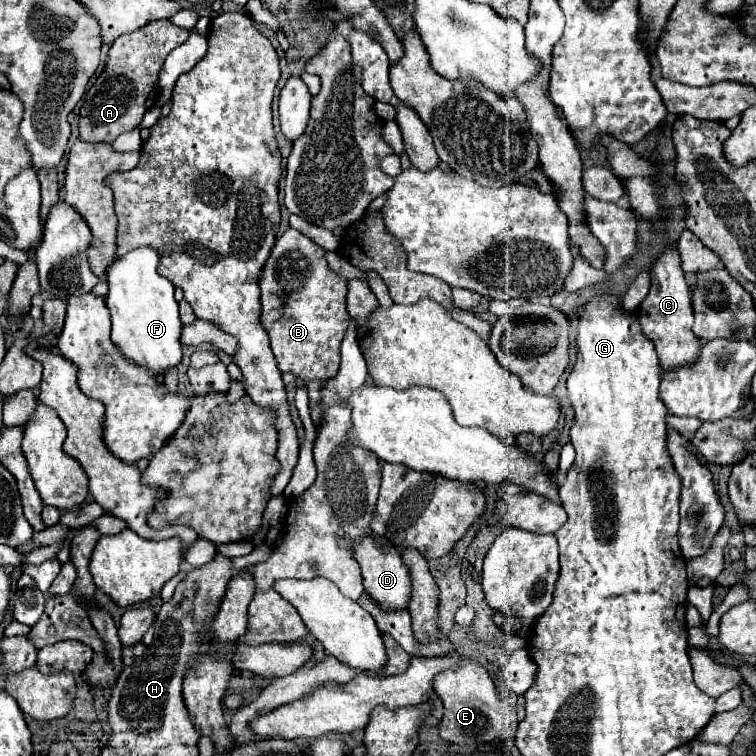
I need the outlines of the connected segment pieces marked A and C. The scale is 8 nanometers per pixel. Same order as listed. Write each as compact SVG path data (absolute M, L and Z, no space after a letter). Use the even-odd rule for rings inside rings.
M167 19L153 21L133 33L121 35L113 41L107 57L107 69L97 77L95 85L87 91L85 105L79 115L79 141L87 143L113 143L121 133L133 131L139 127L145 111L147 111L147 95L143 89L153 91L157 97L157 75L165 57L185 43L189 37L187 29L175 27ZM143 87L143 89L141 89Z
M671 247L663 251L653 267L651 275L651 291L647 299L639 305L639 323L643 335L653 341L663 371L671 371L689 363L695 363L697 351L701 347L701 339L693 335L693 311L691 311L691 289L687 285L685 273L681 271L677 249Z

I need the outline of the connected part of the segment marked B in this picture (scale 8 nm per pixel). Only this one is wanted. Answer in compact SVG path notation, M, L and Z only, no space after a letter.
M287 229L265 261L259 285L259 321L271 339L279 371L289 371L305 383L335 377L339 369L339 347L351 317L345 309L347 279L327 265L325 251L299 231Z

